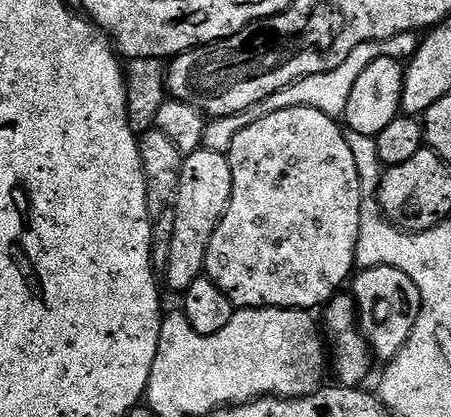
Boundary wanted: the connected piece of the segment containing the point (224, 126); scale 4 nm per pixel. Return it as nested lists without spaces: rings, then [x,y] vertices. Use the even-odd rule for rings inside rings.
[[[403,33],[394,39],[385,41],[362,43],[362,47],[354,47],[354,51],[350,51],[350,59],[346,59],[346,63],[342,63],[342,67],[334,67],[334,71],[303,77],[302,80],[295,81],[290,87],[262,99],[257,105],[241,113],[235,113],[229,117],[211,118],[204,129],[203,148],[227,153],[230,143],[234,143],[234,135],[238,135],[238,131],[250,127],[250,123],[254,123],[266,115],[274,115],[274,111],[282,111],[299,105],[322,111],[327,117],[343,118],[350,99],[350,91],[354,91],[354,83],[358,83],[358,75],[362,75],[362,71],[366,71],[366,67],[370,67],[370,63],[374,63],[374,59],[389,57],[401,63],[407,62],[416,54],[417,44],[417,38],[410,33]]]

